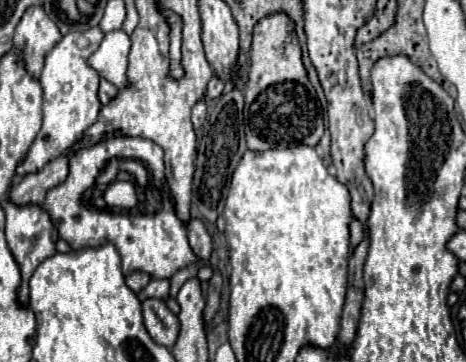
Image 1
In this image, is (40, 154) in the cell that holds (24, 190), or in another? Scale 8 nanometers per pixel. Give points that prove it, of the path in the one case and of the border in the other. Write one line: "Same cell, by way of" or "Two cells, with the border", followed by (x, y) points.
Two cells, with the border (24, 175), (38, 172), (47, 163), (50, 163), (50, 160), (57, 158), (60, 154), (67, 153)

